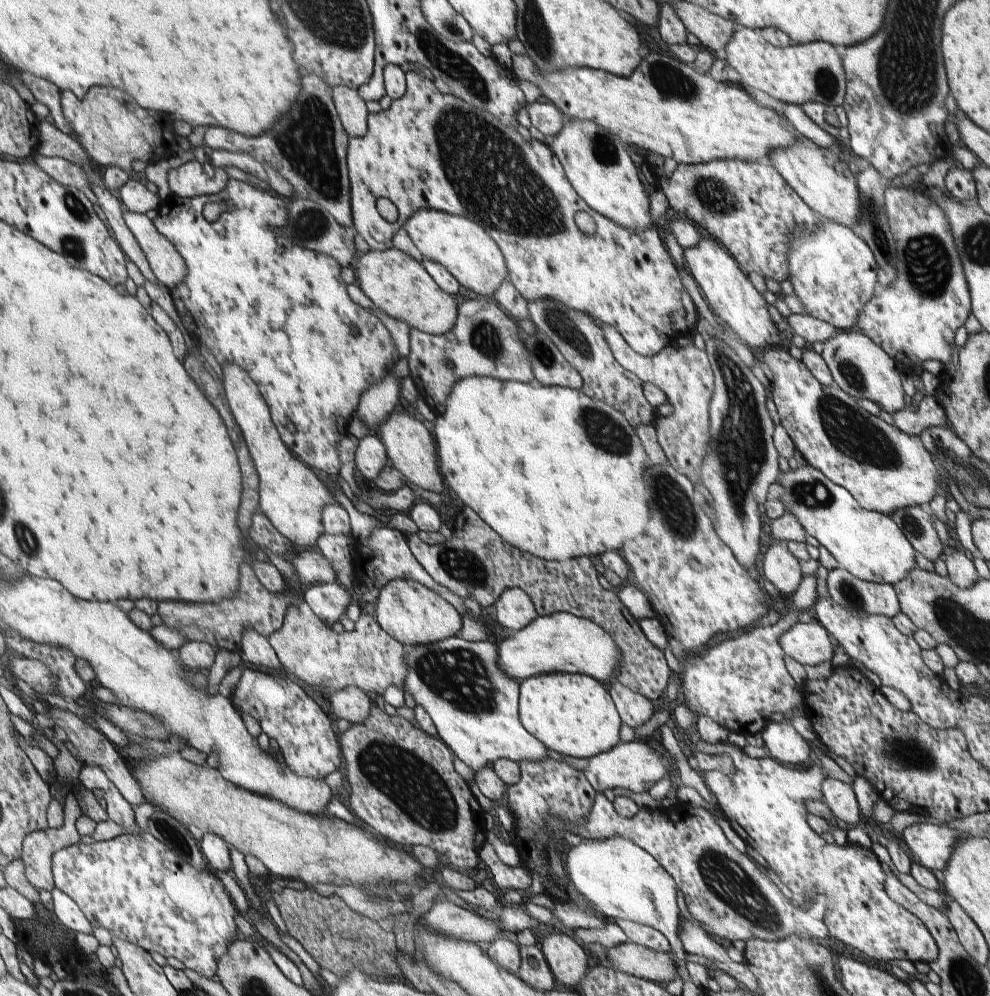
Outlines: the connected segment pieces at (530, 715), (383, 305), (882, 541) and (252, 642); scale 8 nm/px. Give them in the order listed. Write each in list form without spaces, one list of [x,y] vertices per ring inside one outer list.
[[[546,673],[520,685],[520,720],[524,728],[566,757],[590,758],[615,747],[622,728],[618,706],[595,677],[584,673]]]
[[[396,248],[385,251],[371,249],[368,253],[358,253],[353,269],[356,284],[380,310],[392,318],[431,335],[443,335],[455,327],[459,308],[454,295],[441,289],[422,262],[408,253]]]
[[[800,460],[796,470],[788,473],[781,472],[778,483],[784,487],[784,495],[781,501],[788,511],[794,515],[805,528],[805,531],[814,536],[824,548],[827,548],[832,556],[838,561],[840,567],[849,570],[854,576],[863,581],[873,583],[889,584],[894,586],[900,582],[908,573],[916,568],[916,549],[904,536],[900,527],[892,520],[890,515],[865,509],[844,487],[833,483],[818,469],[808,462]]]
[[[250,627],[244,630],[242,644],[239,648],[241,660],[248,661],[250,664],[254,664],[254,666],[262,666],[266,670],[282,668],[279,657],[277,654],[274,654],[274,649],[272,648],[271,642],[268,642],[256,630]]]

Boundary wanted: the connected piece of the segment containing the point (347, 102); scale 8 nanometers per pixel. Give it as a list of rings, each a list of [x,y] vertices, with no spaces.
[[[336,85],[333,88],[333,96],[347,135],[350,138],[363,137],[367,131],[367,118],[370,114],[366,109],[366,101],[357,89],[346,85]]]

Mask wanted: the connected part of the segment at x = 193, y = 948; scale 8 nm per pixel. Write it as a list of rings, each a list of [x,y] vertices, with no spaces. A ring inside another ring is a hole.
[[[148,830],[141,835],[118,835],[96,844],[80,842],[63,848],[53,854],[51,869],[55,886],[74,899],[94,928],[106,928],[116,939],[131,942],[148,952],[159,952],[166,958],[174,956],[204,978],[214,978],[219,960],[234,940],[238,940],[238,928],[234,924],[238,912],[234,901],[228,900],[227,888],[220,884],[221,880],[208,874],[208,870],[197,869]]]

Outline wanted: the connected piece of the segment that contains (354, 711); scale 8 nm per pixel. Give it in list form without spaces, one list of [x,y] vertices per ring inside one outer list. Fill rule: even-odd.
[[[356,687],[343,688],[330,698],[333,715],[353,723],[364,722],[371,714],[373,696]]]

